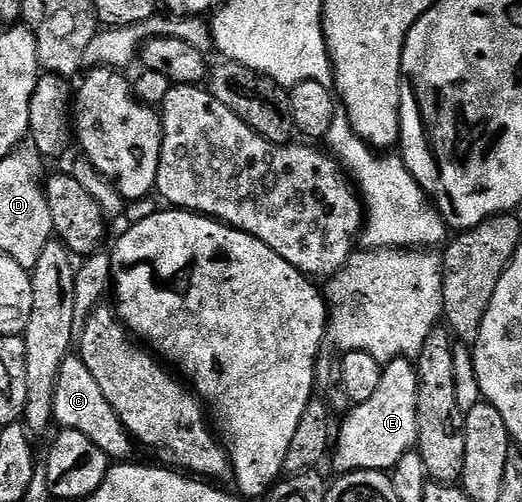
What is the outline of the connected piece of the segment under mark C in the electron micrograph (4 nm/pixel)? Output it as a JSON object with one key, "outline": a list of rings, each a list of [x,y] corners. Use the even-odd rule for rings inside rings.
{"outline":[[[70,356],[63,360],[63,368],[59,368],[59,380],[55,384],[56,425],[66,430],[83,432],[95,448],[99,448],[111,460],[129,460],[135,451],[135,443],[123,428],[123,420],[115,416],[111,404],[107,404],[107,396],[103,396],[99,384],[87,372],[87,364],[83,364],[80,356]]]}

